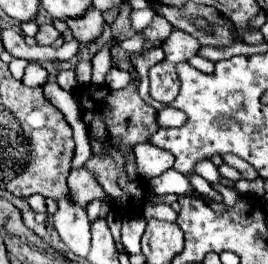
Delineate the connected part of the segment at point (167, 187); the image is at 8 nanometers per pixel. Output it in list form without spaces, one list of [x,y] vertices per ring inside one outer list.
[[[168,170],[150,180],[150,190],[156,194],[176,194],[176,196],[196,196],[192,184],[186,176],[180,176],[176,170]]]

